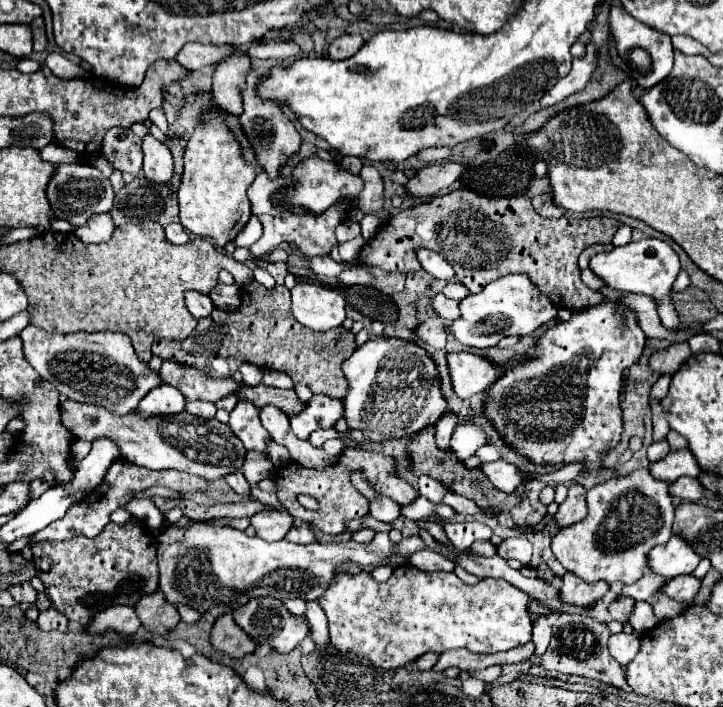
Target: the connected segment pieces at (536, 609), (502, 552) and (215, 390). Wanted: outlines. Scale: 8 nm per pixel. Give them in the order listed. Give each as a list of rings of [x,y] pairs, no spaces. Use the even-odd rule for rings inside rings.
[[[531,600],[531,602],[527,604],[527,610],[529,610],[529,616],[531,616],[533,622],[535,622],[539,616],[551,616],[551,614],[557,614],[557,612],[551,610],[545,602],[539,602],[539,600]]]
[[[507,538],[497,546],[497,556],[505,560],[515,558],[527,566],[531,560],[531,542],[527,538]]]
[[[163,362],[159,370],[159,378],[163,384],[175,386],[187,402],[207,400],[217,402],[223,396],[235,394],[243,384],[237,384],[231,378],[207,378],[203,372],[191,366],[171,366],[171,362]]]

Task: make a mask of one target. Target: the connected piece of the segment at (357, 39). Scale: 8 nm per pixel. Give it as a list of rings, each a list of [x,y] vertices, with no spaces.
[[[343,34],[339,38],[335,38],[329,46],[329,58],[331,60],[347,60],[351,58],[361,46],[363,46],[363,38],[357,34]]]

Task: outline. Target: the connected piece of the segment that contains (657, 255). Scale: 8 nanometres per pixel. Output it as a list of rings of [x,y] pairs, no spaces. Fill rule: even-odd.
[[[639,240],[629,242],[627,246],[615,246],[611,252],[595,254],[589,260],[591,272],[603,280],[605,286],[619,290],[619,292],[633,292],[633,294],[645,294],[651,296],[657,302],[657,312],[669,330],[677,330],[679,326],[679,314],[675,310],[675,302],[671,300],[673,282],[681,270],[679,258],[673,252],[673,248],[665,240]]]

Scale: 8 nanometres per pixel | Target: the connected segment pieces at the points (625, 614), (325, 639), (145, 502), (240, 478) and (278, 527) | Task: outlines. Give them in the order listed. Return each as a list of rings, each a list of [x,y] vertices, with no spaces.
[[[617,598],[609,604],[609,614],[611,614],[613,620],[617,620],[621,624],[627,624],[629,616],[633,612],[633,606],[635,606],[633,598]]]
[[[309,600],[307,602],[307,610],[305,610],[305,618],[311,626],[311,638],[317,644],[317,650],[325,648],[329,644],[329,632],[327,632],[327,616],[321,610],[319,602]]]
[[[135,498],[135,502],[131,502],[131,506],[125,506],[125,510],[151,528],[157,528],[157,530],[163,528],[163,516],[151,498]]]
[[[233,472],[233,474],[229,474],[225,480],[227,480],[227,484],[231,486],[231,490],[233,490],[235,494],[239,494],[239,496],[243,496],[243,498],[247,498],[247,496],[251,494],[249,482],[245,480],[245,476],[243,476],[241,472]]]
[[[261,510],[259,514],[253,514],[249,518],[251,526],[255,528],[255,534],[267,542],[275,542],[281,540],[287,530],[293,526],[293,518],[287,512],[279,512],[279,510]]]

